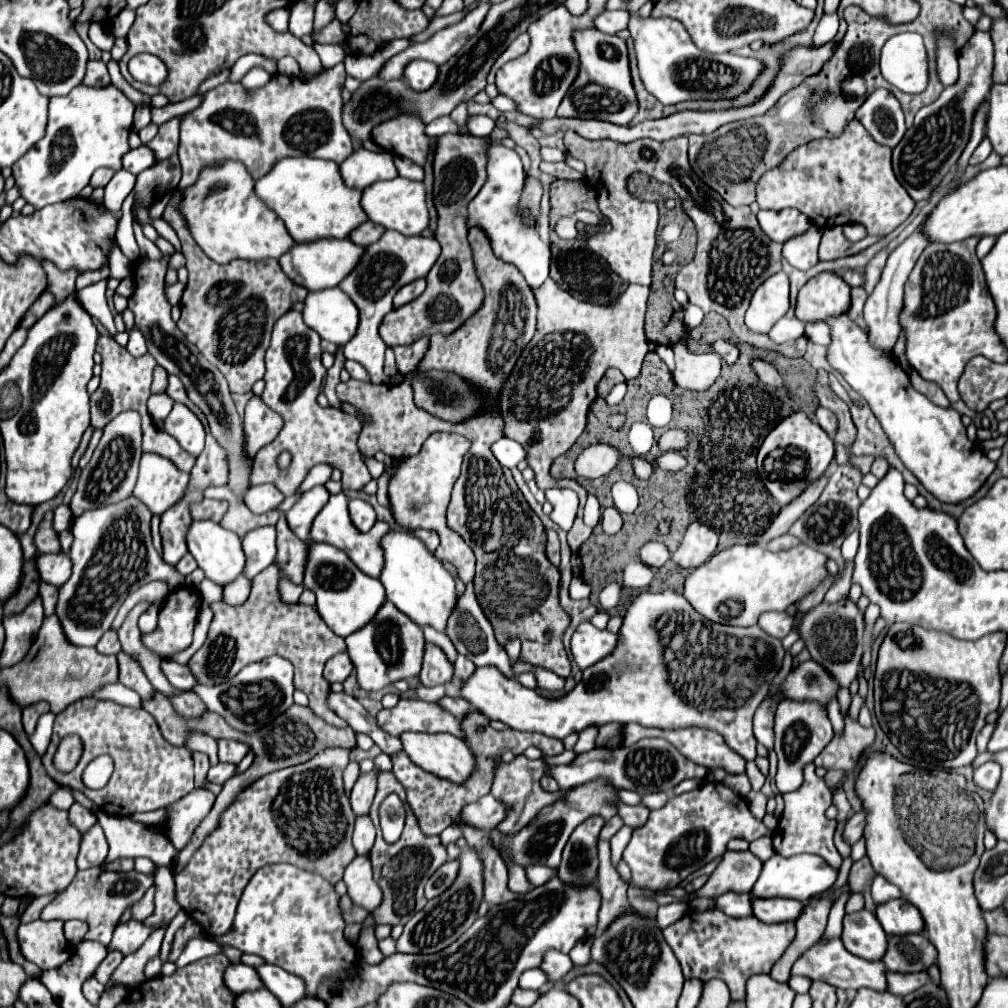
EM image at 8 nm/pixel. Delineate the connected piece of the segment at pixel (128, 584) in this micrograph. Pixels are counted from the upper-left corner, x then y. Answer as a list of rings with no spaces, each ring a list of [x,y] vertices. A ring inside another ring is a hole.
[[[134,496],[128,500],[122,500],[112,506],[102,506],[98,510],[88,510],[80,518],[74,520],[72,534],[74,542],[70,548],[70,560],[72,560],[72,576],[68,582],[64,582],[58,588],[58,602],[56,602],[56,616],[60,618],[60,626],[64,630],[64,636],[68,642],[76,646],[96,646],[98,640],[106,630],[110,630],[110,624],[122,606],[124,598],[138,590],[140,586],[162,580],[168,584],[170,590],[178,590],[184,586],[184,576],[170,564],[162,560],[162,556],[154,550],[152,546],[152,536],[150,536],[150,512],[144,504],[140,504]]]

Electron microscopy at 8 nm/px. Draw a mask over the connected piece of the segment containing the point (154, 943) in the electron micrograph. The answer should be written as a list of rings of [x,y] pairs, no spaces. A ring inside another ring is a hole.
[[[156,930],[152,934],[152,938],[148,938],[148,942],[144,942],[144,946],[140,950],[136,950],[134,954],[130,954],[122,960],[122,964],[114,970],[114,974],[110,976],[106,986],[124,986],[126,984],[126,986],[134,988],[134,986],[142,984],[146,980],[144,966],[152,956],[156,956],[160,952],[162,938],[164,938],[164,930]]]

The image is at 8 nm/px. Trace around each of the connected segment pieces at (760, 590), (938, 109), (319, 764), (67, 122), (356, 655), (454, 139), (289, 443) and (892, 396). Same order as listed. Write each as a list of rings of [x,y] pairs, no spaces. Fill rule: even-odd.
[[[756,544],[732,546],[716,552],[706,564],[698,566],[686,576],[684,598],[698,614],[702,614],[710,622],[730,626],[754,626],[762,612],[784,612],[798,598],[818,586],[820,580],[828,576],[824,562],[824,554],[804,544],[782,552],[770,552]]]
[[[976,30],[966,42],[966,46],[960,50],[958,64],[960,80],[954,86],[944,88],[936,102],[916,112],[912,128],[906,130],[904,138],[892,152],[894,174],[914,202],[928,200],[932,192],[942,184],[942,180],[946,178],[946,174],[956,164],[968,144],[974,110],[988,100],[994,70],[994,44],[990,34]]]
[[[328,748],[316,754],[316,758],[312,758],[306,764],[284,768],[252,782],[252,786],[244,788],[234,798],[232,806],[224,810],[224,816],[220,816],[216,830],[208,834],[208,840],[202,842],[202,846],[196,850],[190,862],[180,872],[174,874],[176,902],[192,920],[196,920],[202,926],[206,936],[210,934],[220,936],[232,928],[236,904],[248,880],[260,866],[284,862],[308,872],[316,872],[322,878],[326,878],[330,884],[336,884],[338,880],[342,880],[346,866],[356,856],[352,848],[352,830],[354,830],[356,818],[352,814],[348,796],[342,786],[342,772],[348,764],[348,754],[350,754],[348,750]]]
[[[76,86],[66,96],[50,98],[46,136],[36,142],[12,168],[20,198],[36,210],[62,200],[76,198],[98,168],[122,168],[122,156],[130,150],[128,134],[132,130],[134,104],[116,88]]]
[[[388,600],[384,602],[384,606],[380,606],[376,618],[372,618],[368,626],[362,626],[346,638],[346,646],[358,674],[358,684],[364,690],[380,690],[396,680],[420,674],[424,656],[422,628],[416,626],[416,622],[412,622],[408,616],[400,614],[400,610],[396,610],[396,606],[392,606],[392,602]]]
[[[494,128],[494,134],[488,138],[476,136],[460,136],[460,134],[444,134],[436,142],[434,150],[434,206],[438,210],[438,226],[434,238],[442,246],[442,254],[432,266],[430,274],[426,276],[428,286],[420,298],[394,308],[390,314],[384,316],[380,322],[380,338],[386,346],[404,346],[412,344],[422,336],[430,334],[450,334],[458,326],[466,322],[482,304],[484,290],[480,280],[476,278],[472,250],[466,240],[466,208],[468,202],[480,192],[482,184],[486,182],[486,150],[490,144],[506,138],[506,132]]]
[[[286,312],[276,322],[272,332],[272,342],[266,352],[266,386],[260,394],[262,402],[284,418],[284,428],[274,442],[264,446],[256,454],[250,484],[270,482],[284,496],[292,496],[308,470],[316,464],[328,464],[332,468],[338,468],[342,472],[344,490],[362,490],[372,480],[356,446],[362,428],[356,416],[350,416],[336,408],[320,408],[316,402],[322,380],[326,376],[326,368],[322,366],[320,356],[320,336],[304,324],[300,312]],[[284,450],[290,452],[292,462],[288,468],[278,468],[278,456]]]
[[[848,314],[828,318],[826,324],[832,328],[832,344],[828,346],[828,360],[832,368],[840,372],[862,398],[868,400],[904,466],[936,500],[944,504],[958,504],[974,496],[988,480],[996,464],[968,440],[960,414],[954,408],[940,408],[926,396],[918,394],[912,388],[908,374],[880,350],[872,348],[866,330],[858,328]]]

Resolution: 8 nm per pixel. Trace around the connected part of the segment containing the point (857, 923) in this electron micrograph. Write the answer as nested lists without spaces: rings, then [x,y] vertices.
[[[868,910],[846,914],[840,938],[848,952],[864,960],[882,960],[888,946],[888,936]]]

